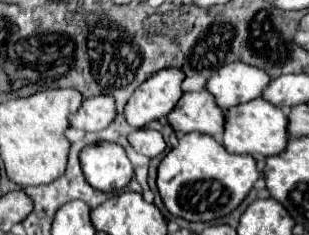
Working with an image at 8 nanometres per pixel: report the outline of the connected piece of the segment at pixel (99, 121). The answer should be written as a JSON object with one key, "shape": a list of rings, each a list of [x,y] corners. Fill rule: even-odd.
{"shape":[[[97,96],[83,100],[77,114],[71,118],[73,128],[81,128],[85,132],[105,130],[115,120],[115,100],[111,96]]]}

